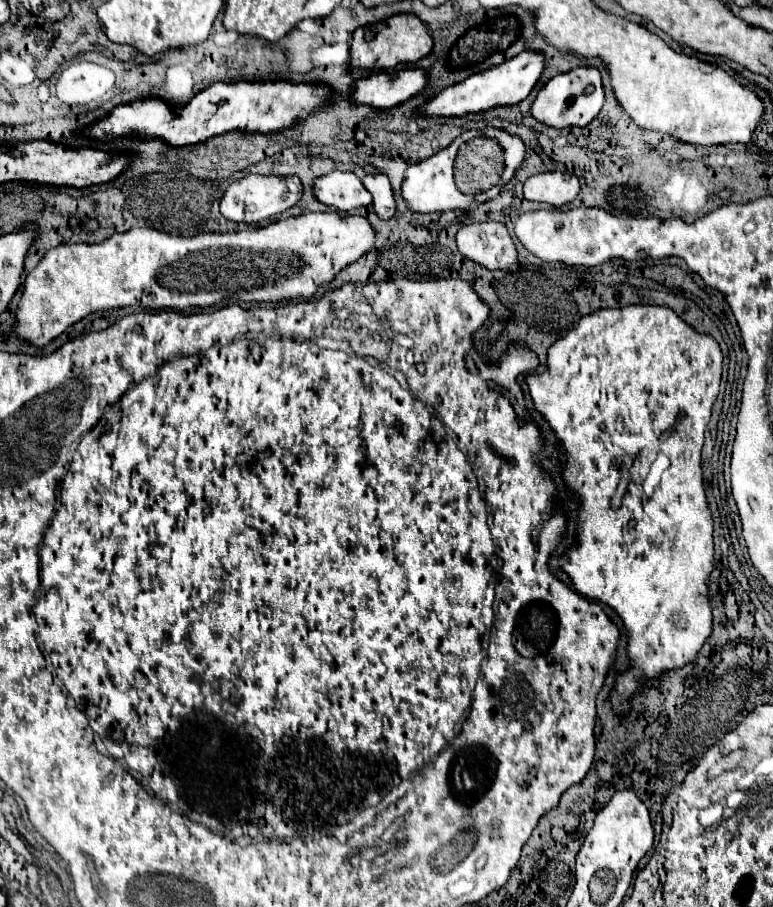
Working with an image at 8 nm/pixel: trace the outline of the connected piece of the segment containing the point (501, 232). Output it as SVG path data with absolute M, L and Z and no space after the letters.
M468 224L458 230L456 246L462 256L488 270L506 270L516 264L516 246L504 224Z

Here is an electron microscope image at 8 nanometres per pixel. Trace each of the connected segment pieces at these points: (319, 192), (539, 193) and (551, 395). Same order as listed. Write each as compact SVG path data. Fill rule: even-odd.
M334 170L326 176L318 176L312 182L314 198L336 210L348 212L362 206L370 206L370 194L364 192L360 178L352 172Z
M542 172L524 182L524 198L532 202L546 202L550 206L564 206L578 196L580 182L568 172Z
M650 304L598 308L580 318L564 336L558 336L550 344L544 370L526 376L534 408L550 424L564 451L559 477L581 501L580 542L572 554L568 554L568 562L562 570L570 576L580 594L614 608L628 632L628 668L616 672L614 686L608 694L610 708L618 718L628 716L632 698L644 688L656 686L662 672L694 662L706 638L712 634L712 604L708 596L708 578L714 570L712 514L704 496L700 450L710 410L718 396L720 376L722 350L718 342L690 328L670 308ZM648 446L666 450L672 462L672 484L656 486L650 498L646 498L642 484L628 484L620 508L612 510L610 498L620 482L624 456L632 460L636 450Z

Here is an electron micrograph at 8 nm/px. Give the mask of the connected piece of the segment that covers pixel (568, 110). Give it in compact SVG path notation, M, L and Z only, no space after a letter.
M574 68L570 72L550 78L536 94L530 106L532 118L552 128L572 128L590 124L600 108L604 106L604 90L600 82L600 72L596 68Z

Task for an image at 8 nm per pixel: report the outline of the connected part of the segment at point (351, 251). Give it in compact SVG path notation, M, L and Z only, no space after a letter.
M300 214L296 218L284 218L274 224L268 224L266 228L256 228L256 230L244 230L244 232L232 232L232 234L196 234L190 238L184 236L170 236L166 232L158 232L152 228L132 228L124 234L112 234L100 244L60 244L52 250L46 250L38 266L26 276L24 286L22 286L22 298L16 306L16 324L12 328L14 336L34 348L44 348L50 340L60 336L66 328L76 324L78 320L86 318L92 312L98 310L110 310L110 308L122 308L122 306L140 306L140 308L150 308L150 310L162 310L162 308L192 308L192 306L214 306L222 300L242 300L242 302L266 302L266 300L296 300L296 298L312 298L320 286L326 286L328 282L334 280L334 276L346 268L348 264L356 262L364 252L370 252L374 246L374 230L368 224L368 220L360 216L348 216L340 218L338 214Z

